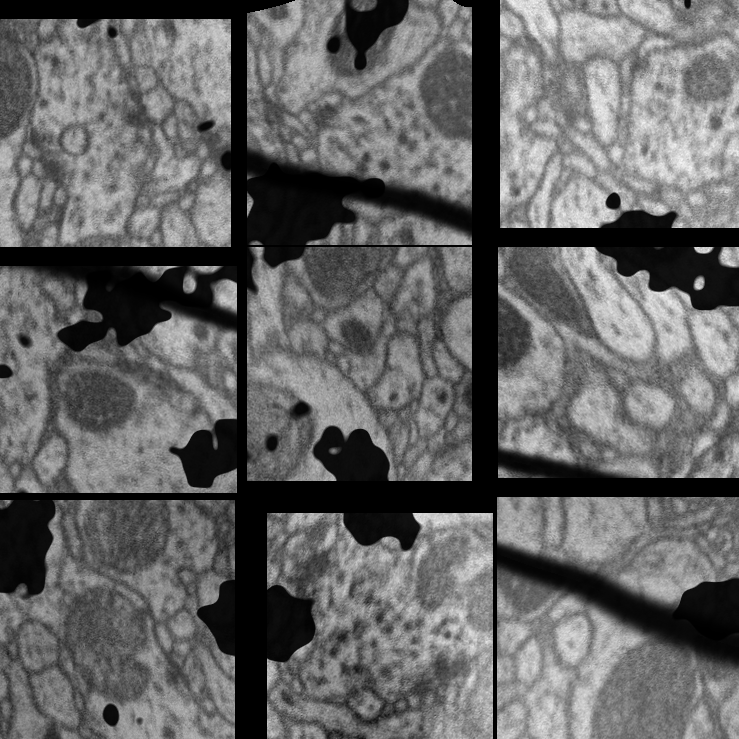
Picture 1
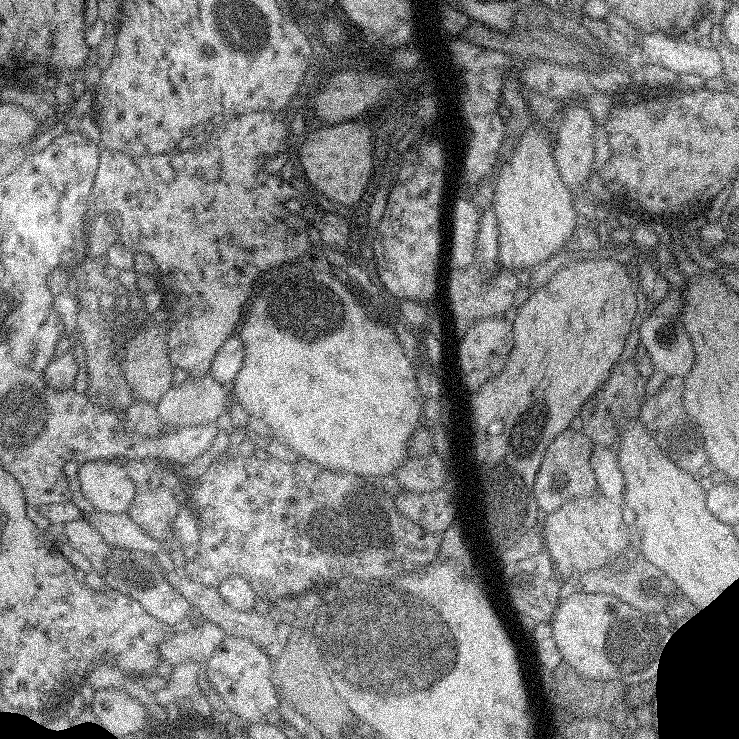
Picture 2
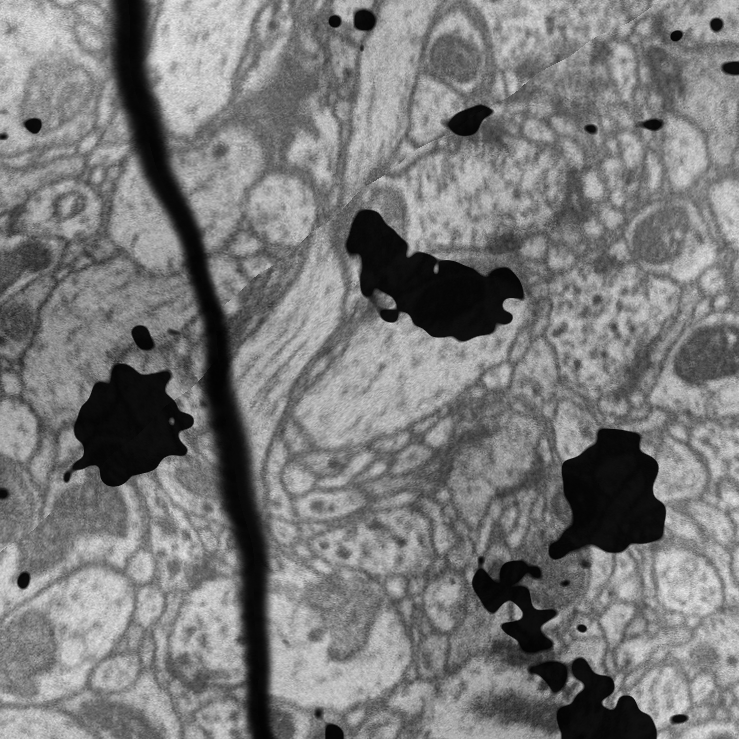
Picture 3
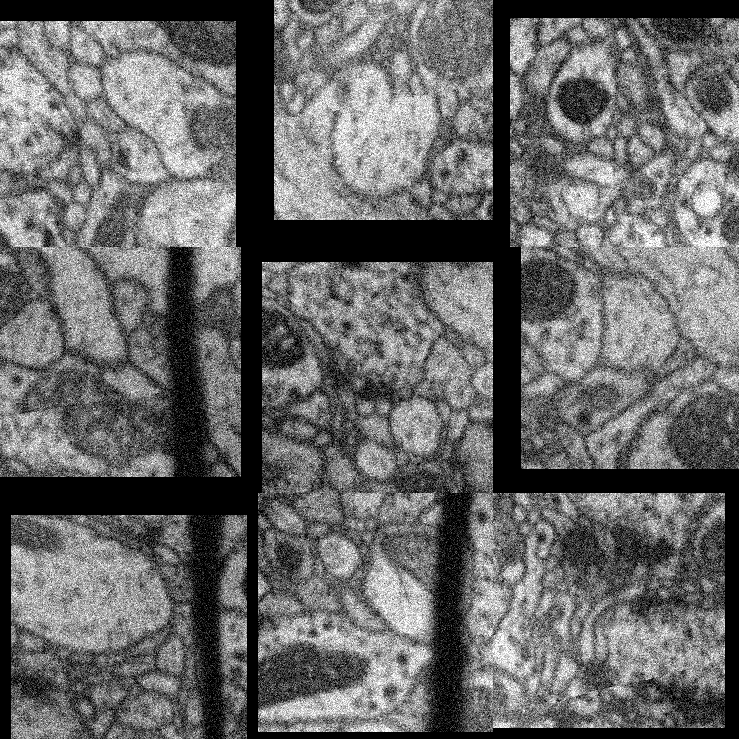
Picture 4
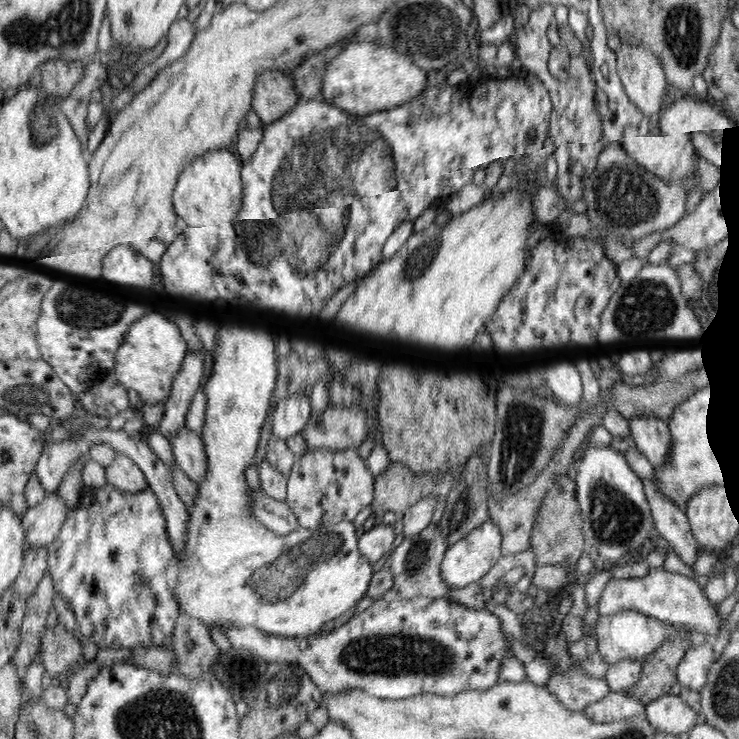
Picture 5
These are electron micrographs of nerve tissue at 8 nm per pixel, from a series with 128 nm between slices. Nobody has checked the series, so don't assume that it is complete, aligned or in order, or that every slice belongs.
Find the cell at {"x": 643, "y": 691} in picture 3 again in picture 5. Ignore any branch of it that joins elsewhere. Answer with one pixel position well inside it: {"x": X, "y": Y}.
{"x": 573, "y": 689}

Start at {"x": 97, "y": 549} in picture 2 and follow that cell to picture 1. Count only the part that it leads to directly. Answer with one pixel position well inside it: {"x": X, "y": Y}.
{"x": 226, "y": 693}

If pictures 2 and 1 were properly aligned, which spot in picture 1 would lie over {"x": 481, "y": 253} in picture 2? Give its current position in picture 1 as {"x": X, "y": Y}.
{"x": 543, "y": 546}

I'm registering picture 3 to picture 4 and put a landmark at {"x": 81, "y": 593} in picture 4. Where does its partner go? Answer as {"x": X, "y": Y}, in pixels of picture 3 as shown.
{"x": 426, "y": 354}

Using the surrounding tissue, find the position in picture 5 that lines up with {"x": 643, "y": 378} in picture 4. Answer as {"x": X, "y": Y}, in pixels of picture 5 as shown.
{"x": 5, "y": 380}

